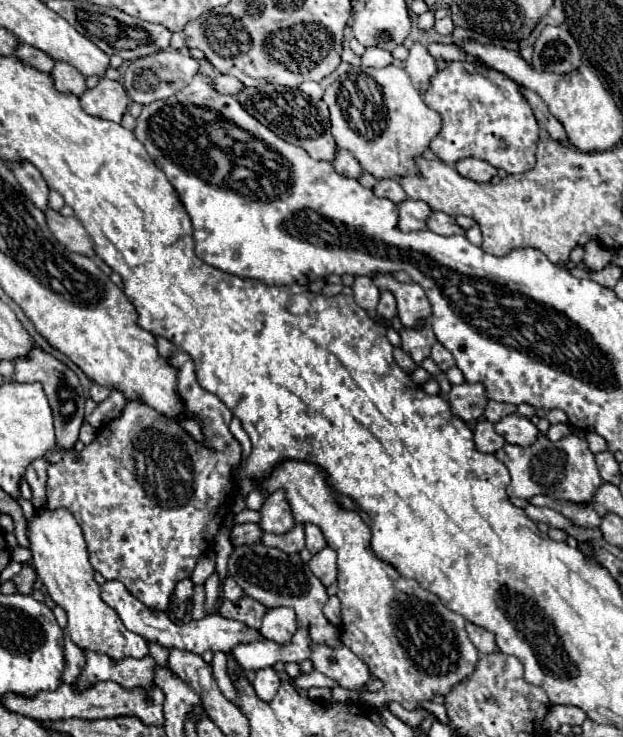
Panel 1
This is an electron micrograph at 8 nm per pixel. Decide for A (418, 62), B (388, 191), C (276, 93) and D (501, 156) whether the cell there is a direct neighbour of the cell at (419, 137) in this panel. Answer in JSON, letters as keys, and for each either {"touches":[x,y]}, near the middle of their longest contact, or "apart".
{"A":{"touches":[410,80]},"B":{"touches":[388,178]},"C":{"touches":[330,123]},"D":{"touches":[436,112]}}

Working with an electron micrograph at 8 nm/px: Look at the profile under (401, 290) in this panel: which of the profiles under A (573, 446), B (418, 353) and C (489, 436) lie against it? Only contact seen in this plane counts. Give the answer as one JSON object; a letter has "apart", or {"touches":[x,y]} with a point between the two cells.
{"A":"apart","B":{"touches":[415,328]},"C":"apart"}

